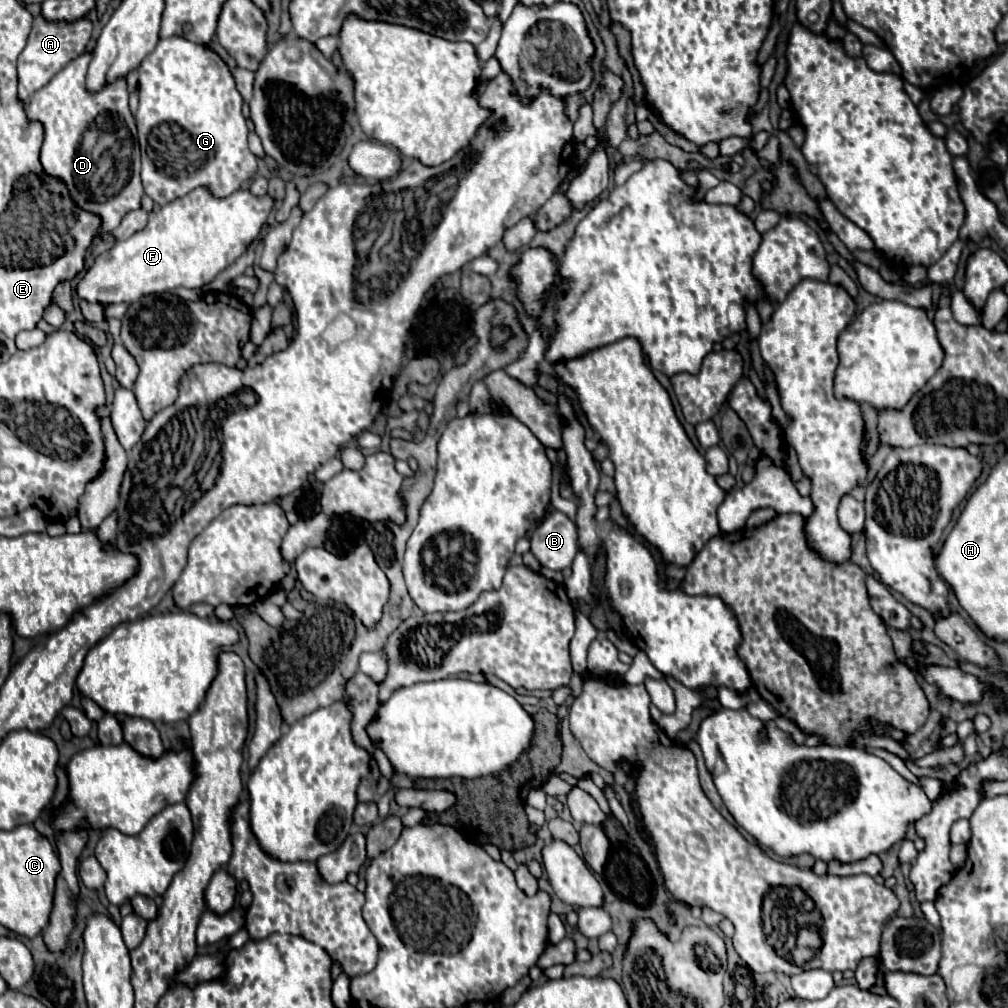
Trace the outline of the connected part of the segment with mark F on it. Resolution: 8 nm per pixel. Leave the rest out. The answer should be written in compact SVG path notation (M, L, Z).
M196 188L190 194L158 208L150 214L148 226L128 240L118 240L110 252L100 254L90 270L82 276L78 282L78 298L86 302L96 304L120 304L120 302L134 302L146 294L160 294L174 290L178 286L184 288L202 288L204 284L210 284L226 266L230 266L244 250L250 246L250 242L258 236L260 226L268 220L268 214L274 206L274 200L266 194L262 198L252 196L248 190L238 190L228 198L214 198L206 188Z

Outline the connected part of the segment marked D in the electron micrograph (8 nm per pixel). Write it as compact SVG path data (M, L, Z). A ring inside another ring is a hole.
M84 54L62 68L32 96L26 116L30 122L40 122L44 126L44 144L40 150L44 172L66 184L68 194L78 208L94 212L102 220L102 232L112 232L130 210L140 208L144 196L140 180L140 146L136 140L136 124L128 108L126 82L118 80L100 92L90 94L84 84L88 62L90 54Z

